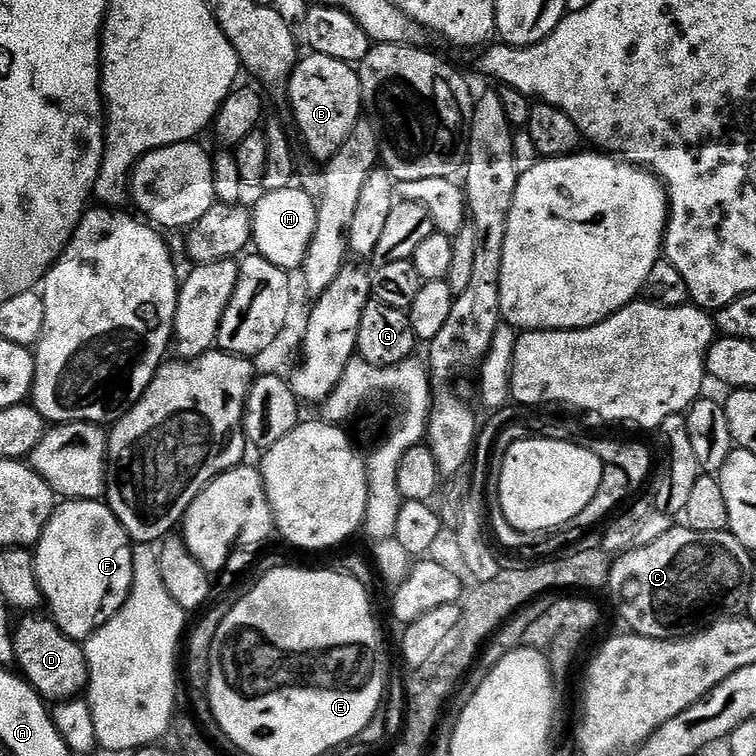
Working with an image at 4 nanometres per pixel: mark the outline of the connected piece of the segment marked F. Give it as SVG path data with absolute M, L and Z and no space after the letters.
M70 500L63 503L53 512L50 522L44 528L34 548L36 558L36 577L40 583L40 595L48 608L51 619L71 640L87 641L108 621L116 615L126 602L132 589L134 562L132 549L134 541L127 530L118 522L107 503L100 500Z

